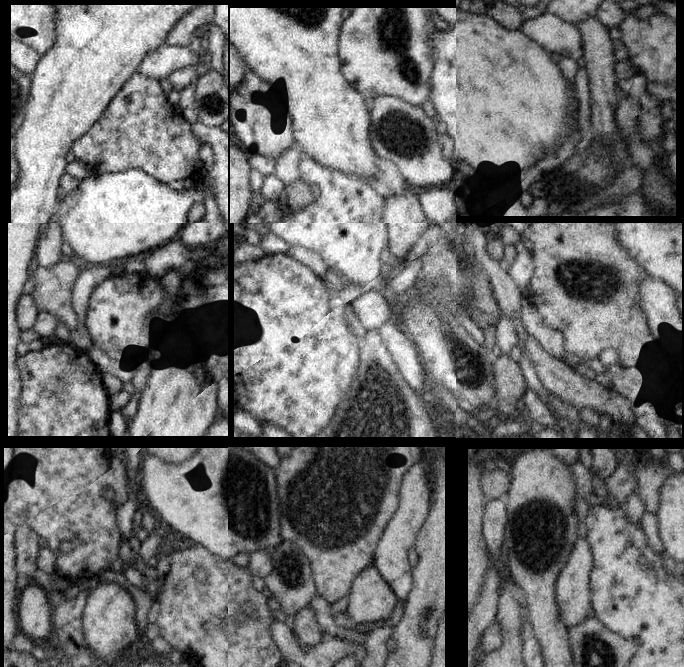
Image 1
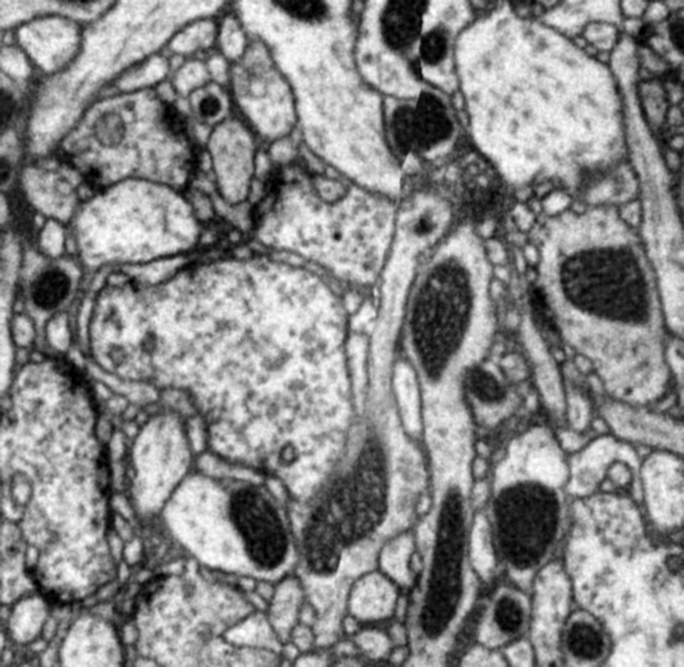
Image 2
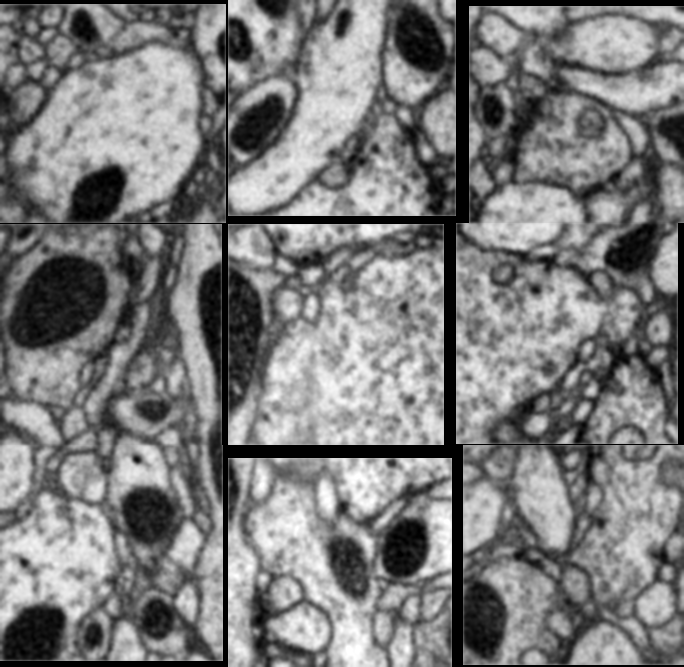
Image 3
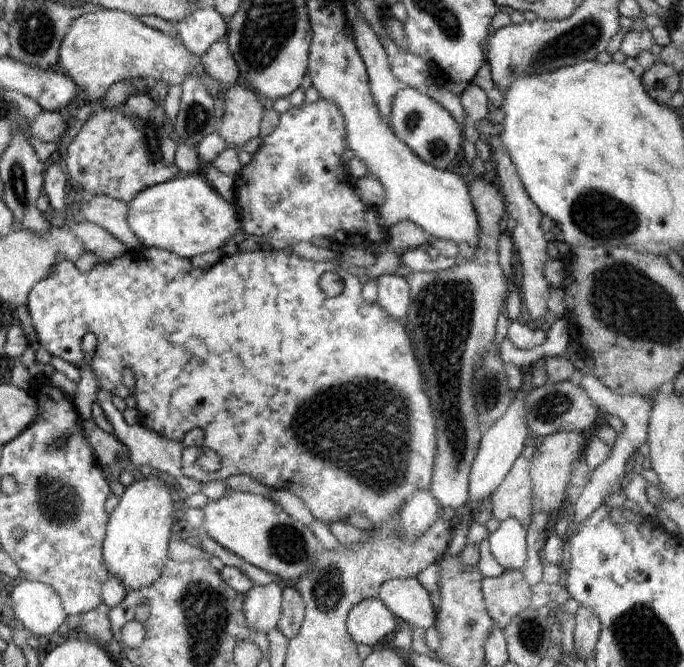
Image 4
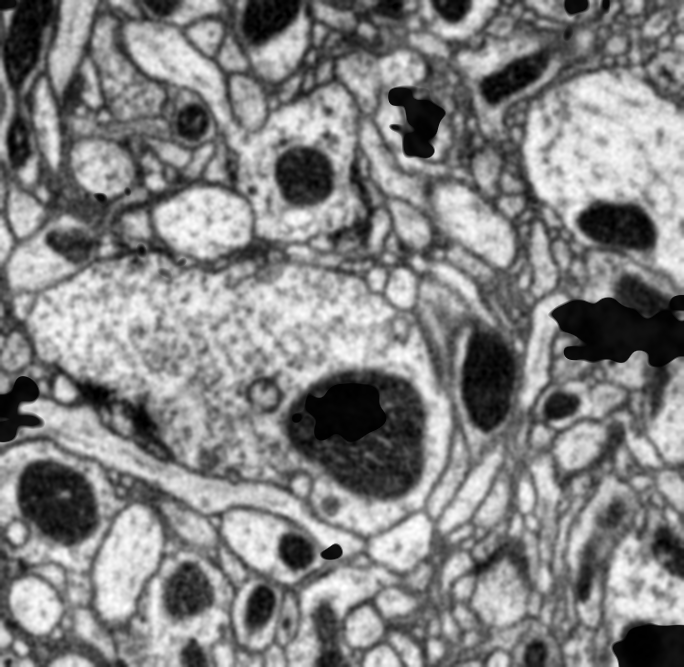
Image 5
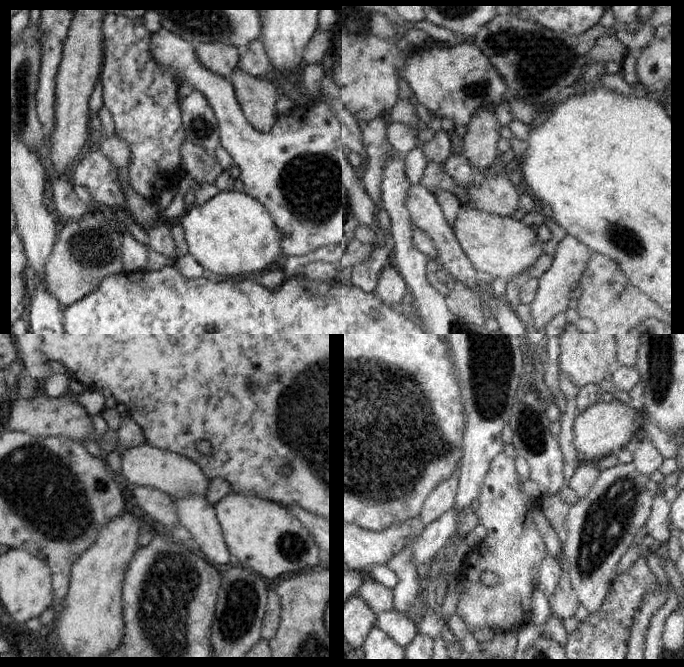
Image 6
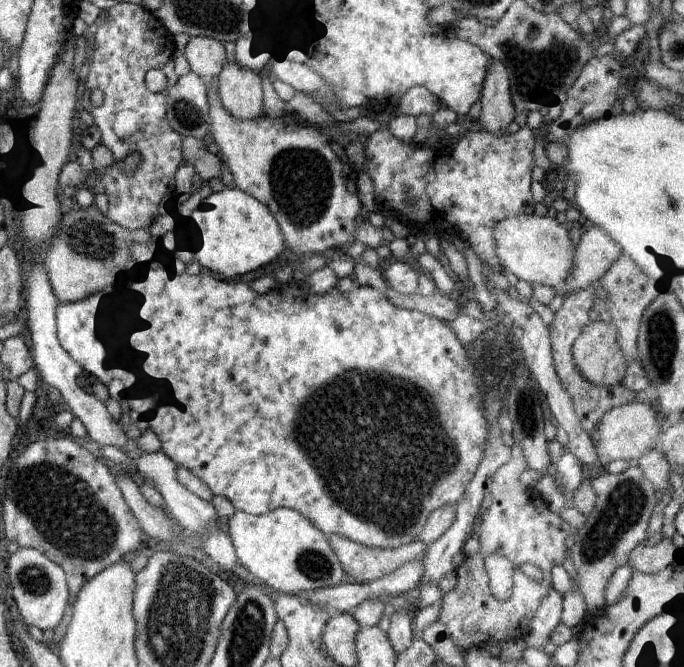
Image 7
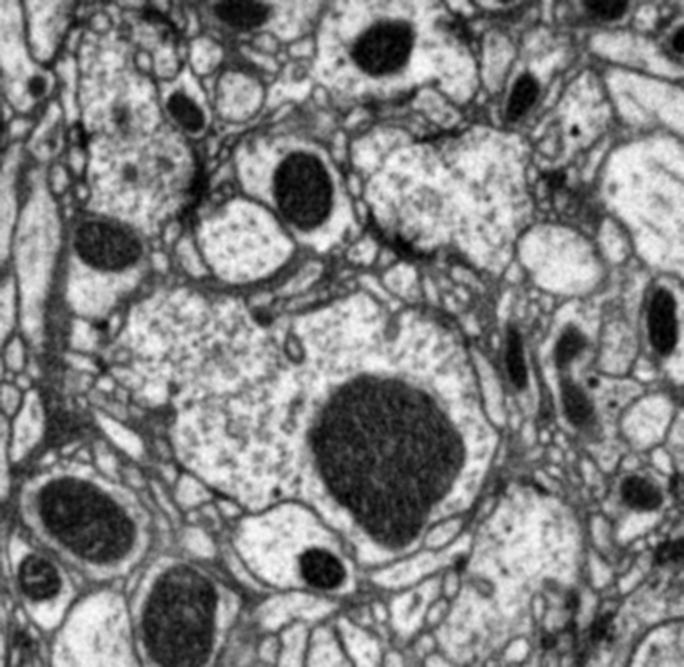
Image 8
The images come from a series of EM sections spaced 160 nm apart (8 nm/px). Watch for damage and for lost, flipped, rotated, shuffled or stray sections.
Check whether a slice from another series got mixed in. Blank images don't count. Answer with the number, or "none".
none

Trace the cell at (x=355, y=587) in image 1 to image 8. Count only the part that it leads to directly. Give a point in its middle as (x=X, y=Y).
(x=326, y=663)

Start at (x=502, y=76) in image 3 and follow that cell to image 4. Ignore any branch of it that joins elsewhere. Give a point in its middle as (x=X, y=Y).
(x=219, y=63)

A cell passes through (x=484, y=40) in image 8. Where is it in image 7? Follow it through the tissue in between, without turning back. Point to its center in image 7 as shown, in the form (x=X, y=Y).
(x=497, y=110)

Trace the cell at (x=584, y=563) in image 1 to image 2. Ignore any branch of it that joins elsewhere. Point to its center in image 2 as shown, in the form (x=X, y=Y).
(x=552, y=591)

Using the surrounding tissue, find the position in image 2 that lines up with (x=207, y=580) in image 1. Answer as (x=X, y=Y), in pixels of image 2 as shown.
(x=194, y=594)

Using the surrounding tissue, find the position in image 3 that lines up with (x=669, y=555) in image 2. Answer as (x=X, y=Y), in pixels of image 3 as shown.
(x=9, y=559)

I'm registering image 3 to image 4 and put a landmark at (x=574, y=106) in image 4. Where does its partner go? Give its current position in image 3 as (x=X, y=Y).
(x=107, y=110)

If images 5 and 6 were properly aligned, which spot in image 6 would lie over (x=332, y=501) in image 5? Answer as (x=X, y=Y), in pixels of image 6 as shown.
(x=319, y=490)

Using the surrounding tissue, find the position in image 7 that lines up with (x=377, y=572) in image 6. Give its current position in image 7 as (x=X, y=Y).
(x=376, y=580)

